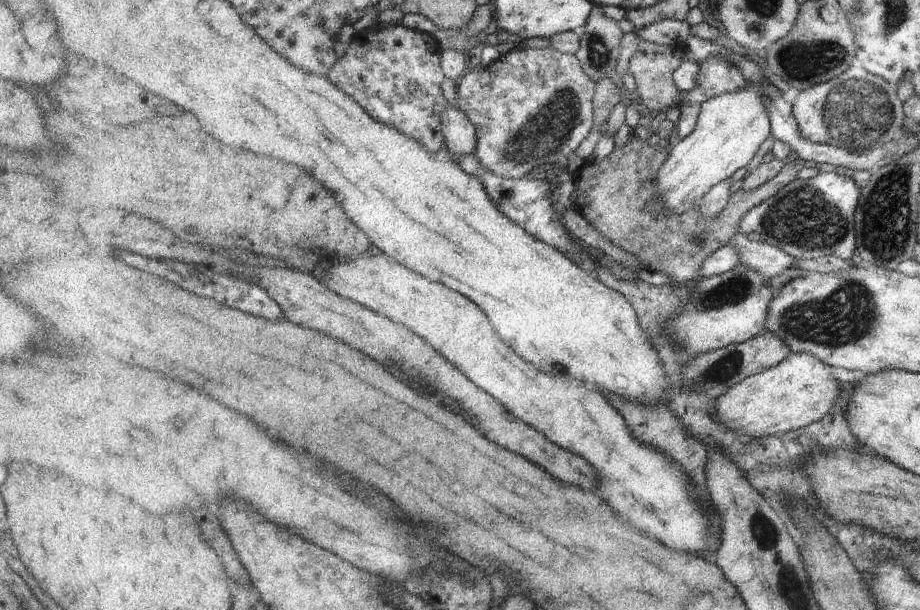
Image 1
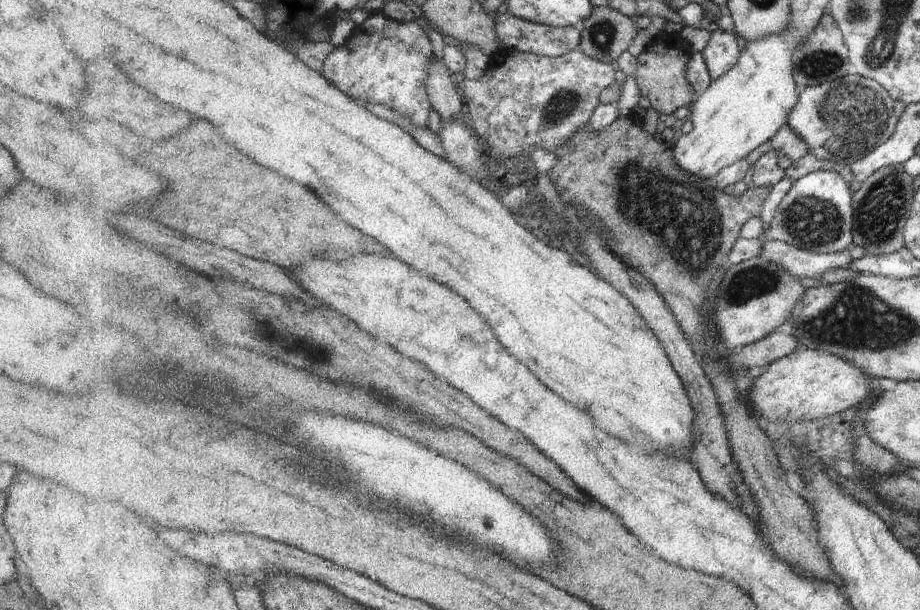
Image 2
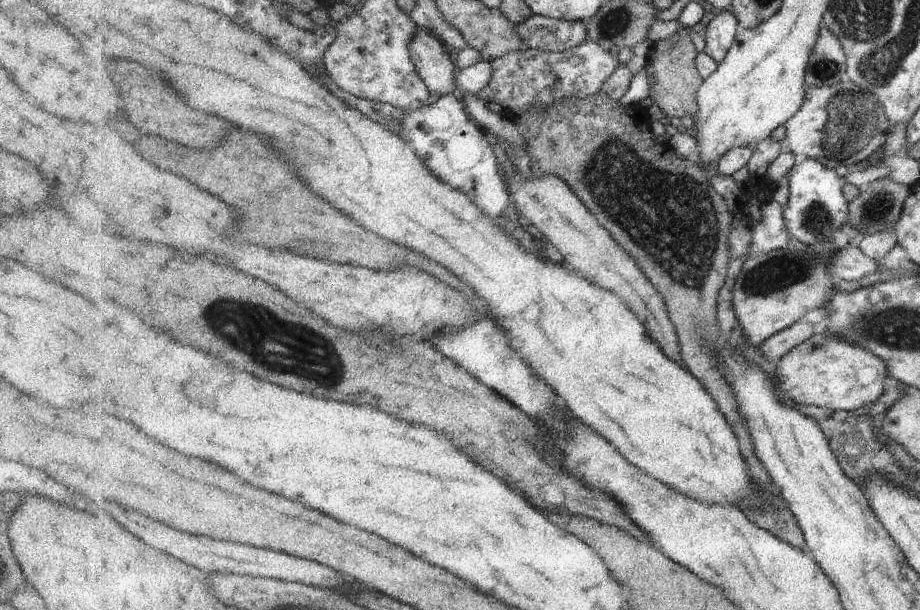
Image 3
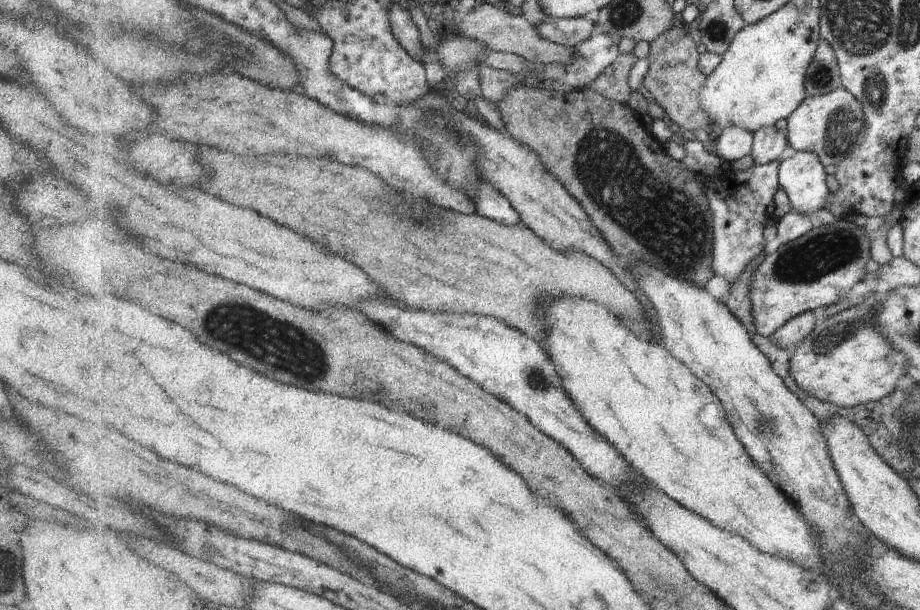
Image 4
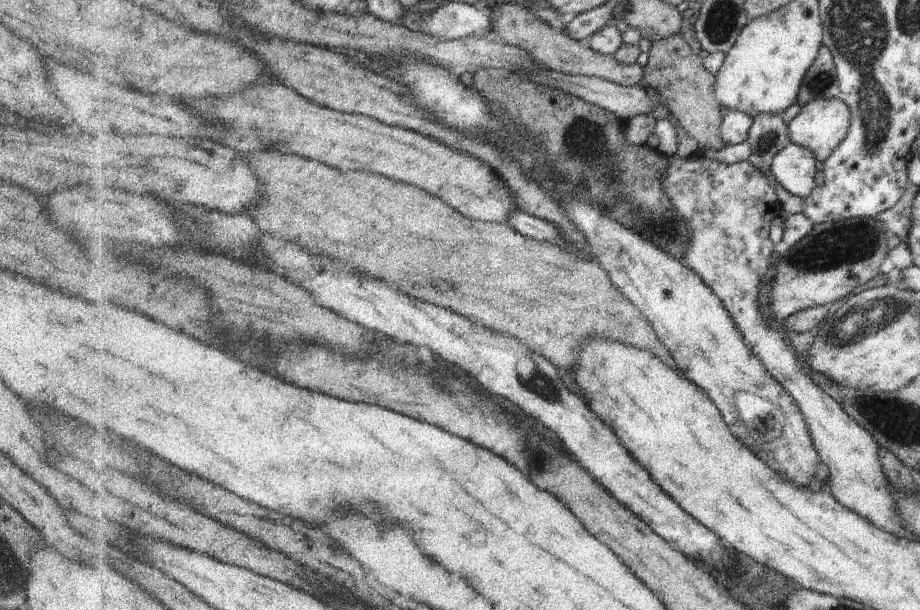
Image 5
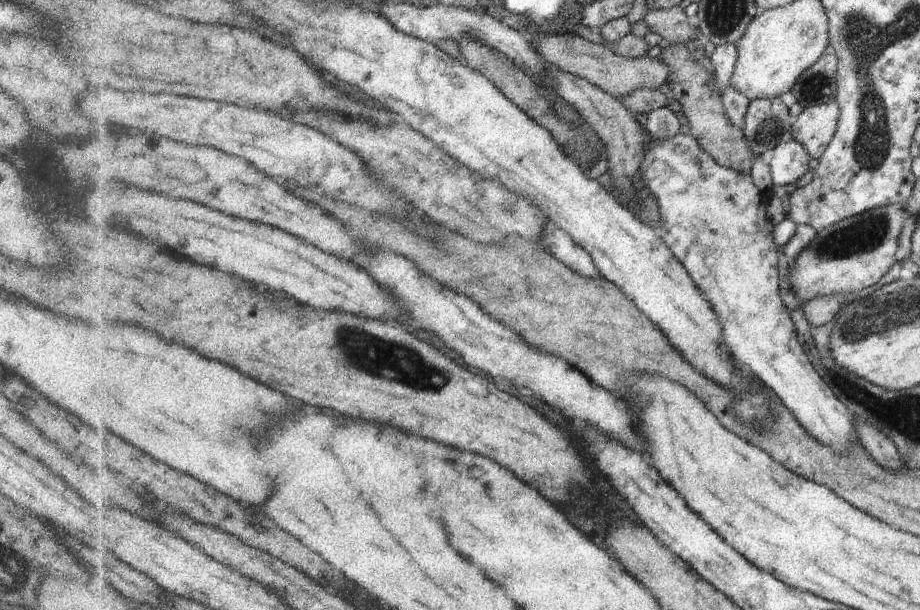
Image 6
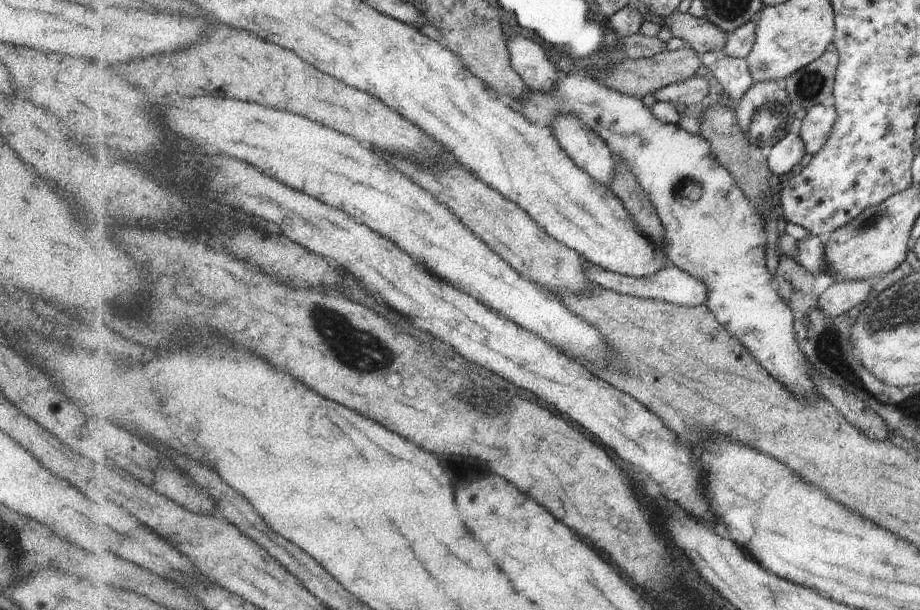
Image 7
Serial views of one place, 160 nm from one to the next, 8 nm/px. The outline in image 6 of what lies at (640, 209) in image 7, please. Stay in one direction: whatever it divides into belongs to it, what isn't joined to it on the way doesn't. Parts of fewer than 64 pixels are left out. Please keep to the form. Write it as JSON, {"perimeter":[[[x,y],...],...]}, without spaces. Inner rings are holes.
{"perimeter":[[[546,61],[544,65],[544,72],[550,75],[544,82],[552,87],[557,95],[560,95],[573,108],[576,108],[581,118],[599,133],[599,136],[607,145],[606,152],[609,164],[609,170],[607,171],[613,178],[613,184],[624,192],[625,199],[632,205],[636,205],[638,203],[638,191],[634,188],[634,180],[639,175],[642,162],[645,160],[652,141],[648,137],[647,130],[640,125],[636,115],[631,113],[626,106],[623,106],[620,99],[601,90],[592,82],[564,71],[549,61]]]}

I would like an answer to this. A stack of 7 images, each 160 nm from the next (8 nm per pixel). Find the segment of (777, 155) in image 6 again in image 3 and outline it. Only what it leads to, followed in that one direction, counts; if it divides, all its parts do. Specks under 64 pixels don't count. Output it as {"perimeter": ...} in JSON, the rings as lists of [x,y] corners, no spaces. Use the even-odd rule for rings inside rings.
{"perimeter":[[[805,159],[796,164],[789,172],[789,199],[783,207],[788,231],[793,242],[817,246],[833,240],[832,231],[841,228],[850,220],[850,202],[843,194],[845,177],[839,177],[834,169],[823,166],[815,159]]]}

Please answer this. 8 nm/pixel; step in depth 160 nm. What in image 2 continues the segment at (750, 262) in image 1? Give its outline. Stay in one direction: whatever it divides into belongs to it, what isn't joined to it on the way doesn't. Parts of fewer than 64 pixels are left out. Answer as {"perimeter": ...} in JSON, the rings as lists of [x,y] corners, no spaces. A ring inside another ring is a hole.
{"perimeter":[[[769,241],[763,246],[761,255],[769,262],[781,264],[783,268],[787,268],[801,279],[816,279],[817,276],[830,270],[851,270],[851,264],[855,259],[851,260],[849,253],[843,250],[832,254],[818,254],[811,250],[802,250],[787,242]]]}

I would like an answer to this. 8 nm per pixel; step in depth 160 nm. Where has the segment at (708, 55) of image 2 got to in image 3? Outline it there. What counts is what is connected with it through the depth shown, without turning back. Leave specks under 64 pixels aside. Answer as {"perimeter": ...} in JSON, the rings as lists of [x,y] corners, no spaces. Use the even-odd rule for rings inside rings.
{"perimeter":[[[732,8],[727,11],[720,11],[715,20],[708,26],[704,52],[709,53],[721,64],[726,60],[726,56],[729,54],[731,46],[734,45],[741,28]]]}

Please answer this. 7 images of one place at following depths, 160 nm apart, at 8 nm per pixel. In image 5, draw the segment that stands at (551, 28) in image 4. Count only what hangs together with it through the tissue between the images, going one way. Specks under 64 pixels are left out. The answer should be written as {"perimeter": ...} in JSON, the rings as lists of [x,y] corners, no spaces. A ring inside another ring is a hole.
{"perimeter":[[[607,4],[592,11],[578,14],[569,24],[566,24],[563,32],[576,41],[585,40],[611,22],[612,8],[613,4]]]}

